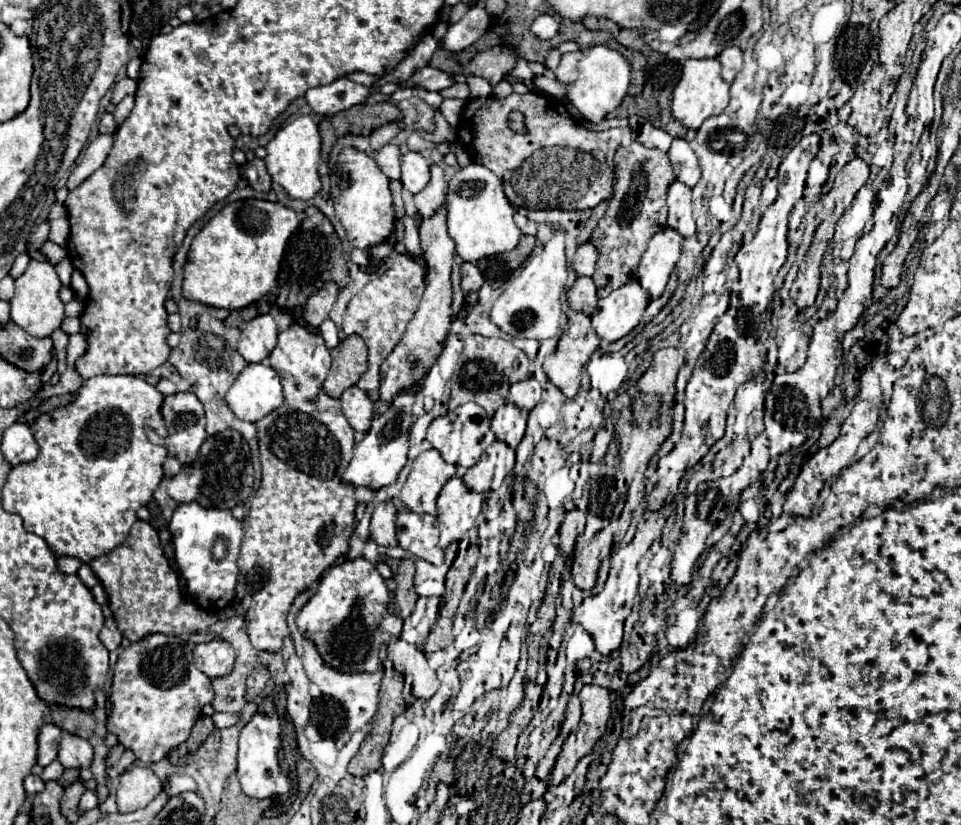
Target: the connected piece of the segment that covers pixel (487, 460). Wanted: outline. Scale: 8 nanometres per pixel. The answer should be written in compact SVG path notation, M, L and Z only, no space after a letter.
M489 449L477 465L473 465L465 475L463 481L469 485L469 489L477 493L487 493L491 489L491 479L493 479L493 469L495 469L495 453Z

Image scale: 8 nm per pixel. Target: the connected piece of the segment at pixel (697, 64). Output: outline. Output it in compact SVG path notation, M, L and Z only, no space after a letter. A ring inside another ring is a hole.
M717 57L713 59L687 59L683 65L681 81L673 91L671 111L677 121L681 121L689 129L699 129L707 117L719 115L729 105L729 89L731 85L721 77L721 63Z

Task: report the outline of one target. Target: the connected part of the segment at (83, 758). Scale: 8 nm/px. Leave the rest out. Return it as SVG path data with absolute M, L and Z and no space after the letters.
M63 733L63 739L59 743L59 761L63 767L89 767L93 761L93 747L83 737Z

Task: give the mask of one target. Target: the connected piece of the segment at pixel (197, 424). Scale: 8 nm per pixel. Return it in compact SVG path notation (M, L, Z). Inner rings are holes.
M175 393L165 397L161 413L165 417L169 437L161 439L157 433L149 433L149 439L153 443L163 443L183 465L193 463L201 443L205 441L203 405L193 393Z

